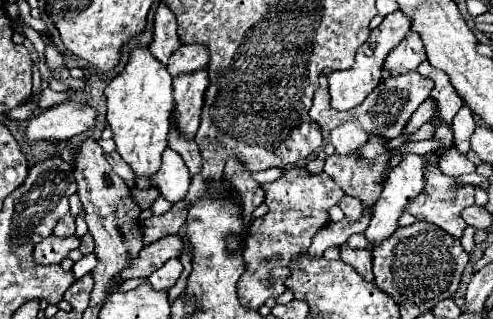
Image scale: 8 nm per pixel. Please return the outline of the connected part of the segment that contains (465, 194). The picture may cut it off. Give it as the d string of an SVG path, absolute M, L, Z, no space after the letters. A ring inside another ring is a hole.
M427 154L425 162L427 162L425 164L425 186L423 186L421 194L417 194L417 198L409 200L409 206L405 206L405 212L413 214L417 220L425 220L425 222L431 222L431 224L443 228L453 238L461 238L463 230L467 228L465 220L461 218L461 212L475 202L475 188L469 184L457 186L457 180L453 176L445 176L437 166L439 158L435 154Z

